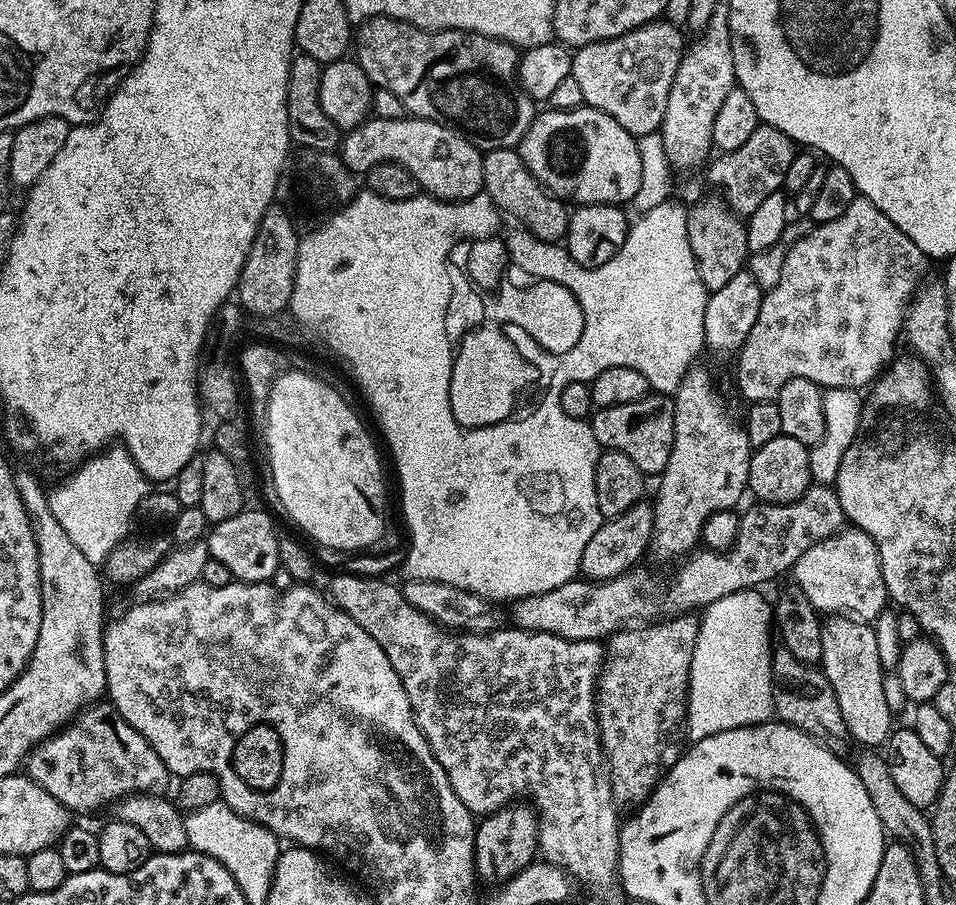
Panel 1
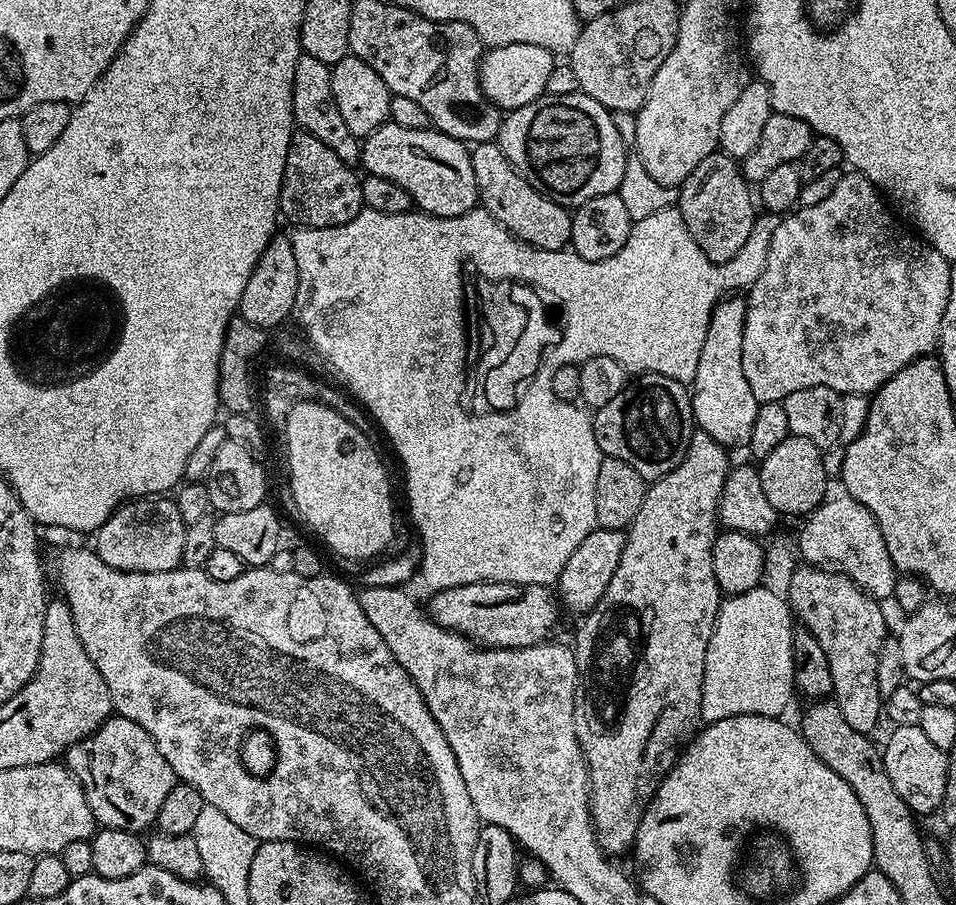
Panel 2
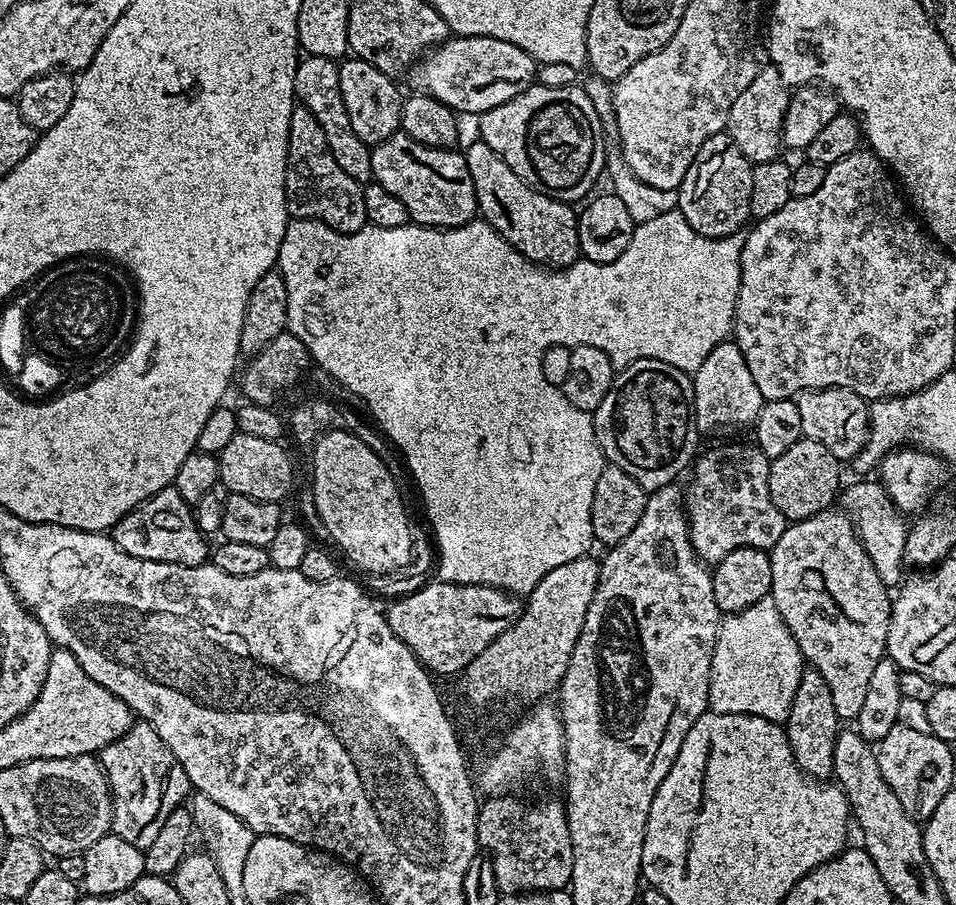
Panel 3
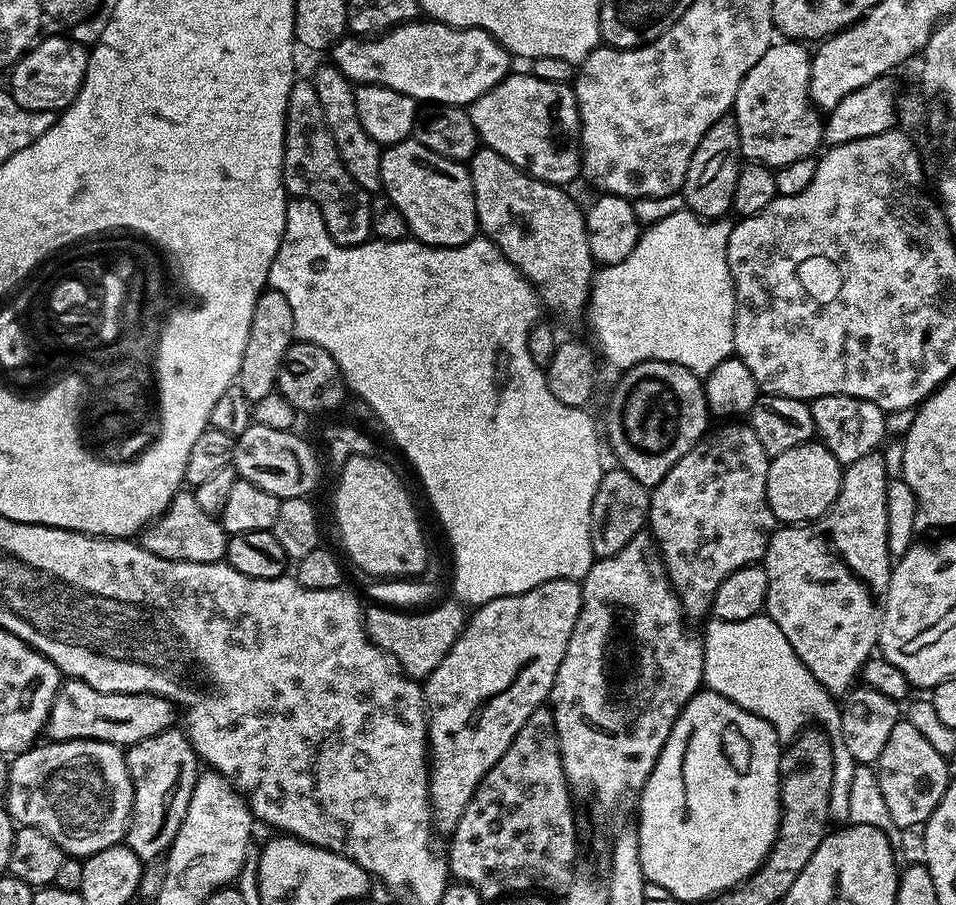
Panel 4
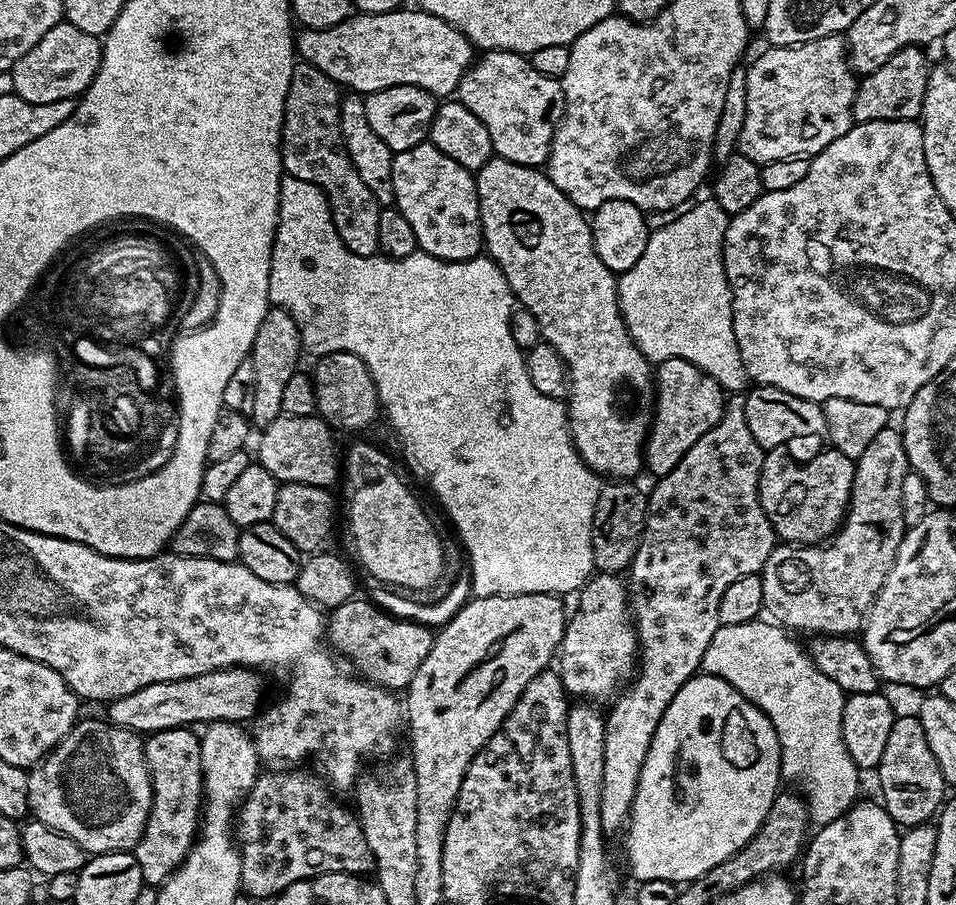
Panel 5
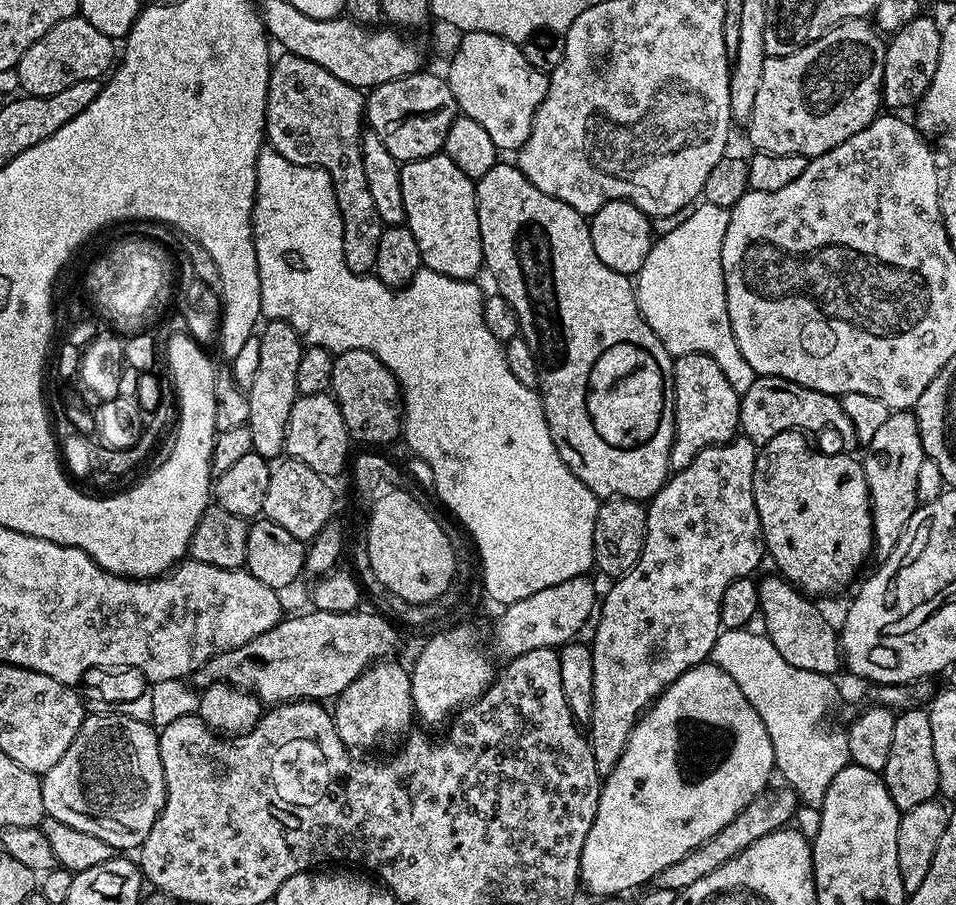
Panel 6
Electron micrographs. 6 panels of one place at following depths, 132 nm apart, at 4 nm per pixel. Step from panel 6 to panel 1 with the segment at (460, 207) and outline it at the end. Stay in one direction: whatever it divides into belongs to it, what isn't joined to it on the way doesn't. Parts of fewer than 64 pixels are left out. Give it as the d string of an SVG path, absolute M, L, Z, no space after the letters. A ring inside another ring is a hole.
M369 118L358 128L353 128L343 137L338 155L344 165L354 174L367 174L382 162L394 162L406 166L414 178L418 178L421 189L429 196L441 200L469 200L484 192L484 158L481 149L454 129L433 120L405 118L402 120L381 120Z

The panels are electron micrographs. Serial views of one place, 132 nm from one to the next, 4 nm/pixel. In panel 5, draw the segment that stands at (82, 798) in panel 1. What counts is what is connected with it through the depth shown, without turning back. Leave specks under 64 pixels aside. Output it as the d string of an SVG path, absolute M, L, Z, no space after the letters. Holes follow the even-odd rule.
M191 727L151 733L144 740L144 761L152 783L152 809L134 849L145 885L159 886L176 871L198 839L204 803L200 736Z

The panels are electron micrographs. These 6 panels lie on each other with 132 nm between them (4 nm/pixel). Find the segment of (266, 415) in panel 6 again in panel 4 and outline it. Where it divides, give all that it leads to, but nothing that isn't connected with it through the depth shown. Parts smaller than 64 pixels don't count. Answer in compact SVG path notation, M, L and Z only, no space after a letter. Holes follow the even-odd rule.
M268 288L261 292L254 306L254 314L250 318L250 334L246 338L246 350L242 350L238 386L242 394L250 402L266 398L266 394L276 391L276 379L280 373L282 362L286 358L286 350L294 342L294 310L290 310L290 302L278 290Z

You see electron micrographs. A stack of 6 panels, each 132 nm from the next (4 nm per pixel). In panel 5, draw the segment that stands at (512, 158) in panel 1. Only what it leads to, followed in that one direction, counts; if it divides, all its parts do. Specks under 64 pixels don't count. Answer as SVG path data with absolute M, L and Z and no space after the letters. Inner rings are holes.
M494 158L486 162L479 172L475 173L476 193L480 203L480 225L484 235L483 247L487 255L502 270L506 282L510 286L513 296L516 298L517 305L530 314L538 322L540 339L543 343L554 346L558 354L568 363L568 383L570 391L566 401L566 415L568 417L568 433L572 436L572 445L576 448L576 453L584 459L584 465L591 468L593 472L604 478L636 478L644 468L644 443L648 440L648 429L652 427L652 414L654 411L654 368L647 358L638 350L638 346L632 341L632 335L624 325L624 316L620 313L620 289L618 287L617 273L611 272L604 265L602 258L594 250L594 238L592 237L592 226L589 217L554 182L550 182L547 174L540 168L522 166L518 162L510 162Z

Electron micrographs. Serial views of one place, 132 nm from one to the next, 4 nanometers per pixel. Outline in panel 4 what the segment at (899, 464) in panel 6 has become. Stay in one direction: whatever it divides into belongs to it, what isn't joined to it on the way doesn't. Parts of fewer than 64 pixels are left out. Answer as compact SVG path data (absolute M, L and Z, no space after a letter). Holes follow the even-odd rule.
M879 451L847 465L840 477L840 493L818 520L795 526L780 526L768 539L762 566L768 579L764 603L766 615L786 634L794 654L818 678L833 698L853 691L865 662L877 651L880 624L884 620L884 596L890 586L894 557L888 551L888 481L890 473Z

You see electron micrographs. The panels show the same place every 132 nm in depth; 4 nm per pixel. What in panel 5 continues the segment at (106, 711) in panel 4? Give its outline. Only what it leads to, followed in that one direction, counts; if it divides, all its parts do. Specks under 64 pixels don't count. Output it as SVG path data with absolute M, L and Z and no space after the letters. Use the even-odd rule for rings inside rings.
M219 668L194 678L154 682L137 692L131 692L129 696L111 701L107 705L106 719L109 724L129 728L137 734L187 728L196 724L207 726L218 720L248 722L261 711L265 703L264 680L260 675L254 668Z

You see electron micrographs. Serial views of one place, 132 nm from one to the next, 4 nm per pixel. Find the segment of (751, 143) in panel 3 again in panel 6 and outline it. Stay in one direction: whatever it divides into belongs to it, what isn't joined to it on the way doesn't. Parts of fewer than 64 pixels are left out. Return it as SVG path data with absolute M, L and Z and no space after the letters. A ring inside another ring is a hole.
M867 19L843 20L822 38L788 56L769 56L762 66L762 82L754 97L754 110L746 121L748 140L756 152L814 157L846 142L875 120L882 108L882 70L886 40Z

